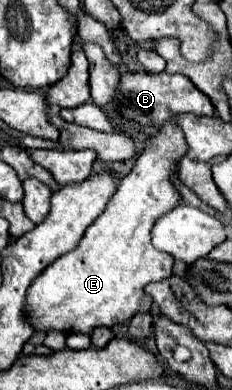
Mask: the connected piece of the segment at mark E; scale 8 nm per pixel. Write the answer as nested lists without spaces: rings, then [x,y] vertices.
[[[167,122],[145,142],[133,170],[121,180],[103,214],[87,228],[77,250],[55,260],[29,286],[25,314],[35,334],[45,336],[51,330],[91,334],[99,326],[111,328],[131,320],[137,312],[151,310],[151,296],[143,288],[173,274],[173,258],[151,244],[151,228],[159,216],[181,204],[171,174],[177,172],[185,152],[185,136],[175,122]]]

